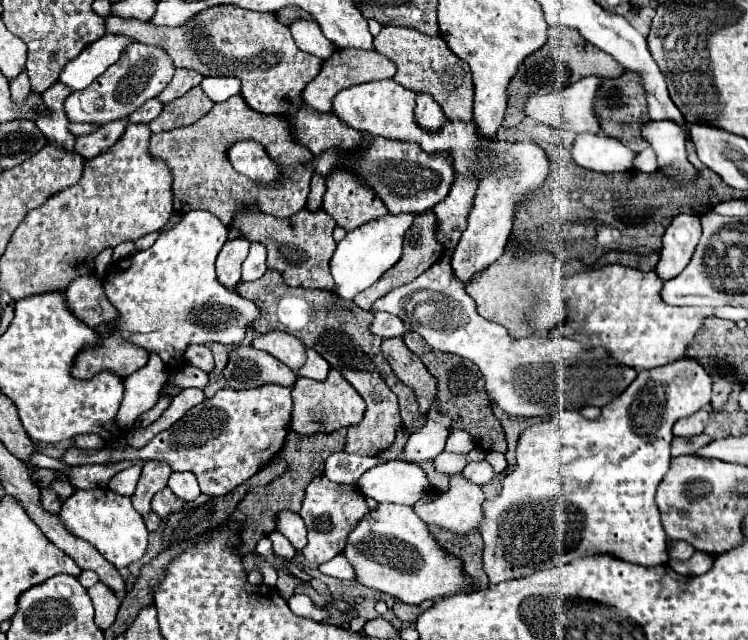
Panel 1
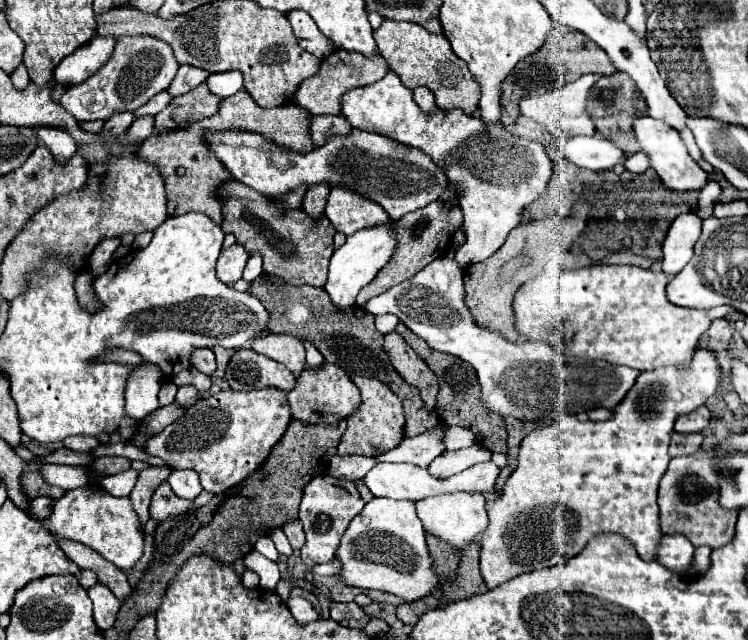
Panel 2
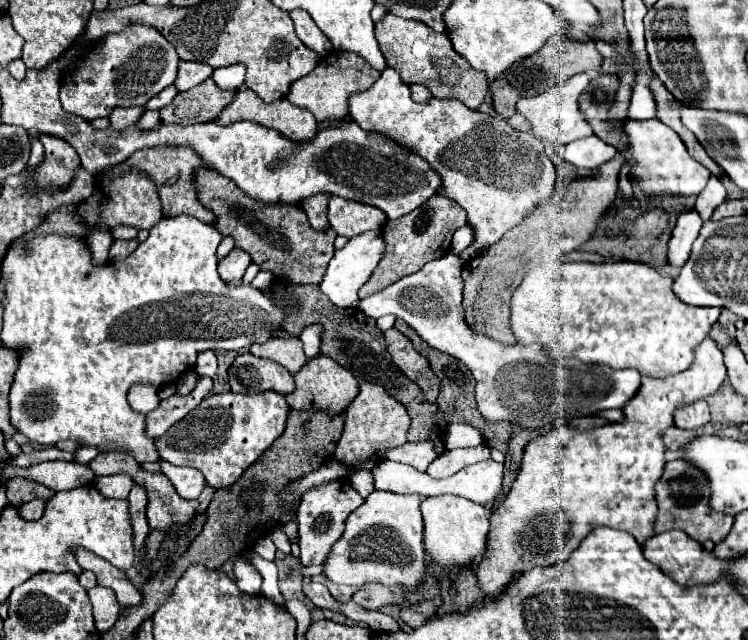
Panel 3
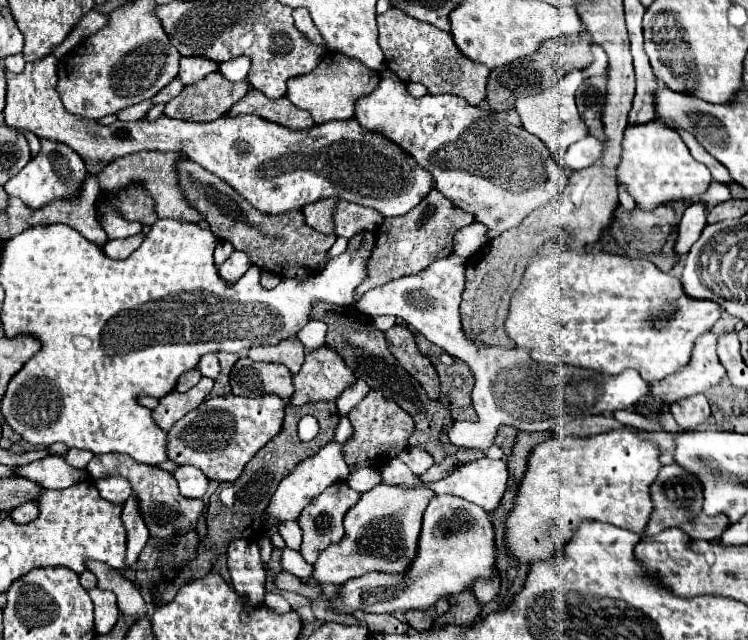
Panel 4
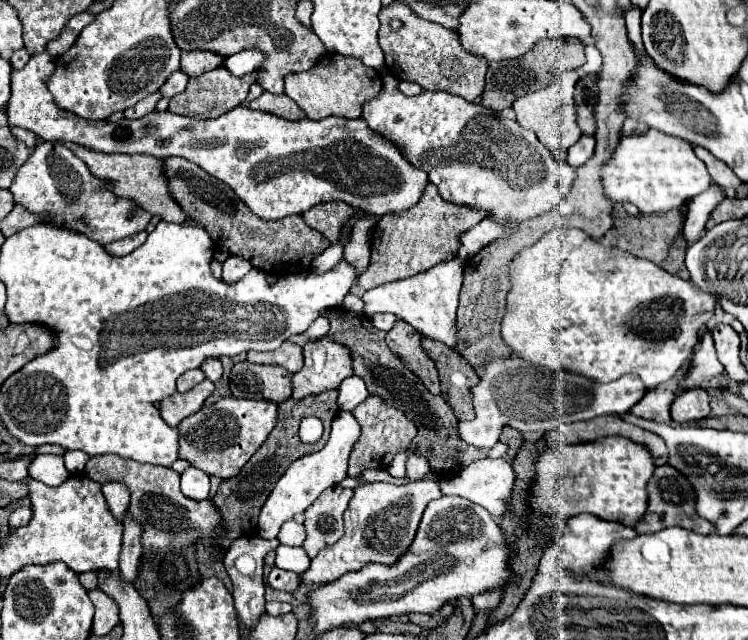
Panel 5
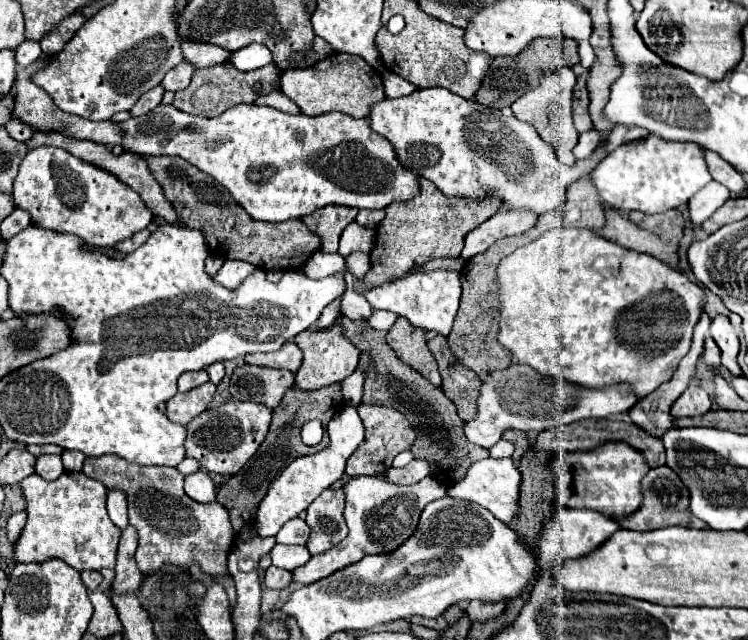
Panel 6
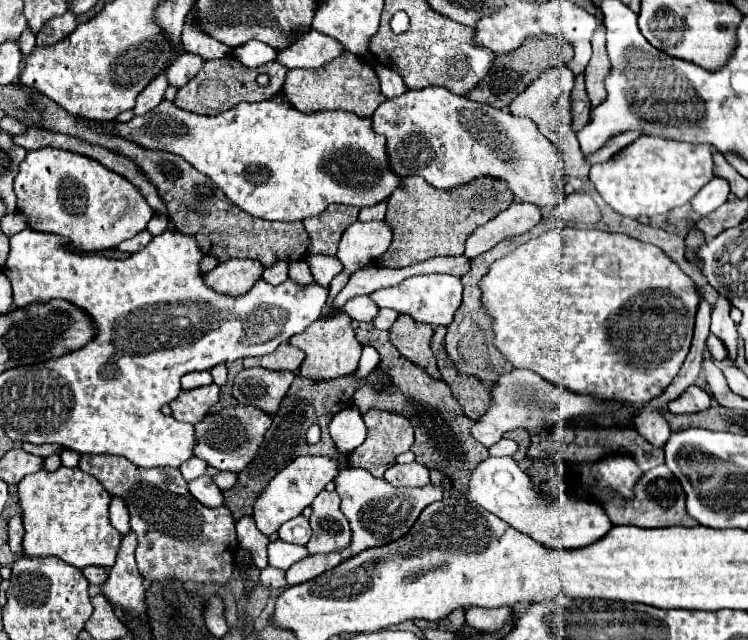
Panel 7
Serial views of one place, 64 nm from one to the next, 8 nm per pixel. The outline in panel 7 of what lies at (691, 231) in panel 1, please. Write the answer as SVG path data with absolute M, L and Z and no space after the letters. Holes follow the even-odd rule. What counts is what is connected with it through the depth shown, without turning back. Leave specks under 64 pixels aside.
M714 178L710 180L694 198L692 198L692 208L698 216L706 216L712 210L716 210L718 206L722 206L728 200L730 194L730 186L726 178Z

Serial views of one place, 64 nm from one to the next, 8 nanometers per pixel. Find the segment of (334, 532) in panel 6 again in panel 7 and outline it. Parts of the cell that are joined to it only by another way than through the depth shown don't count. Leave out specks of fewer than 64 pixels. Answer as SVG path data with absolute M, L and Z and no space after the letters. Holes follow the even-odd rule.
M322 490L312 502L312 538L306 544L310 554L328 554L344 550L352 542L352 530L346 516L340 510L340 498L336 492Z

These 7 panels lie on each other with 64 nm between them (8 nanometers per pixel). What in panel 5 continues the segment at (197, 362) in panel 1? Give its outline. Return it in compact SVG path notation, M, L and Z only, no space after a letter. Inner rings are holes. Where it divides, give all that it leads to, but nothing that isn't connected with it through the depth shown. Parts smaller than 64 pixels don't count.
M210 358L210 360L206 360L200 368L204 370L206 378L208 378L208 380L212 380L212 382L218 382L218 380L222 378L222 364L220 364L220 360Z

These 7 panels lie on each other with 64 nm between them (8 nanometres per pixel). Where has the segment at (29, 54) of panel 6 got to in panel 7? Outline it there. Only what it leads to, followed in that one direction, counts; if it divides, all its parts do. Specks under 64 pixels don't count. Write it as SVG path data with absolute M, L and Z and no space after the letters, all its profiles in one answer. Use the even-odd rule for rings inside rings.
M26 28L24 30L24 34L20 36L20 50L22 50L22 54L24 56L28 56L30 52L32 52L32 46L36 44L36 38L34 38L34 34L32 34L32 30L30 28Z

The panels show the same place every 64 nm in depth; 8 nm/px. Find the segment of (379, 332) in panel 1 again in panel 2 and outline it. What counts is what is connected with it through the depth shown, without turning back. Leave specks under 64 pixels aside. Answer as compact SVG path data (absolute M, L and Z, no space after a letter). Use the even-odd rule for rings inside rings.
M384 314L384 316L376 318L376 330L382 332L382 334L392 332L396 328L396 324L398 324L398 318L392 316L392 314Z

